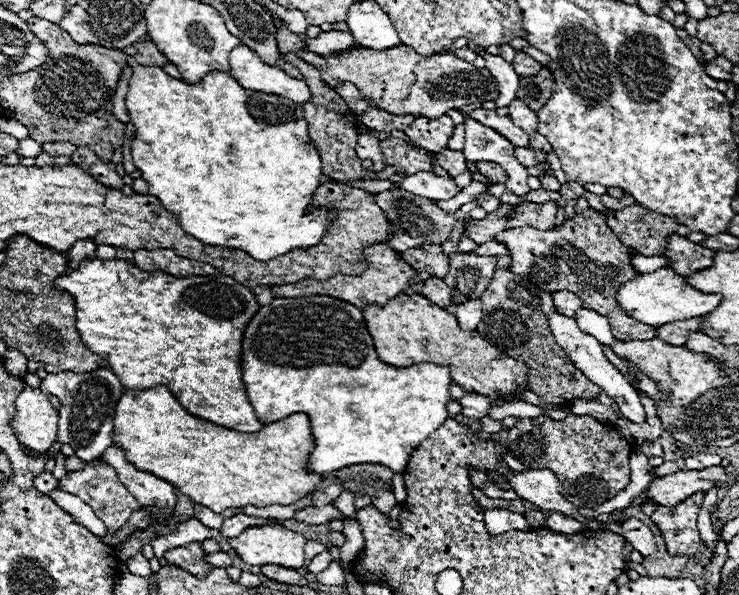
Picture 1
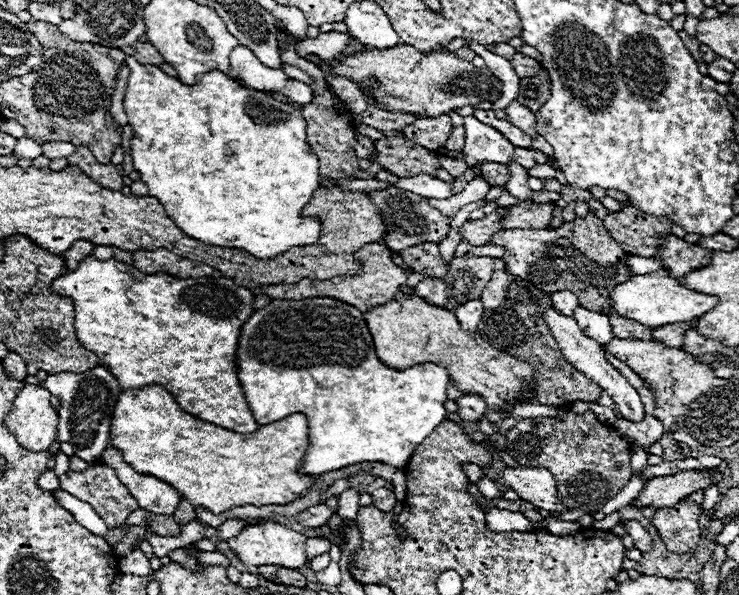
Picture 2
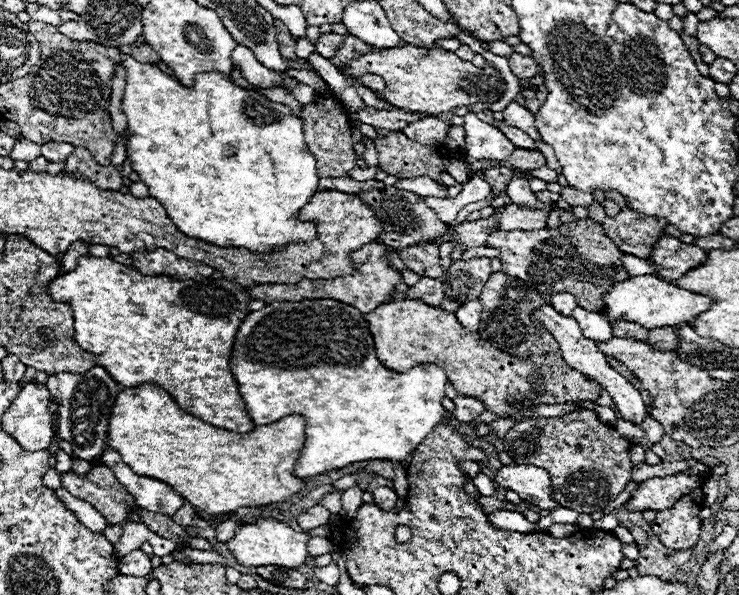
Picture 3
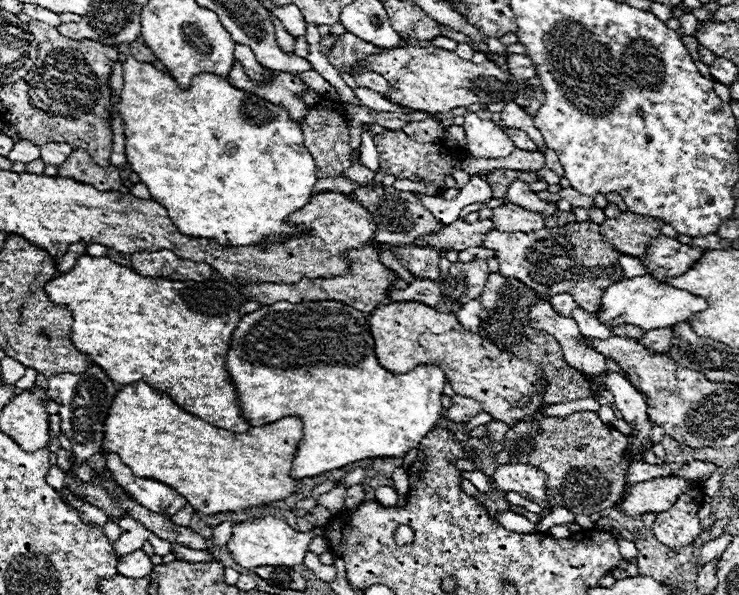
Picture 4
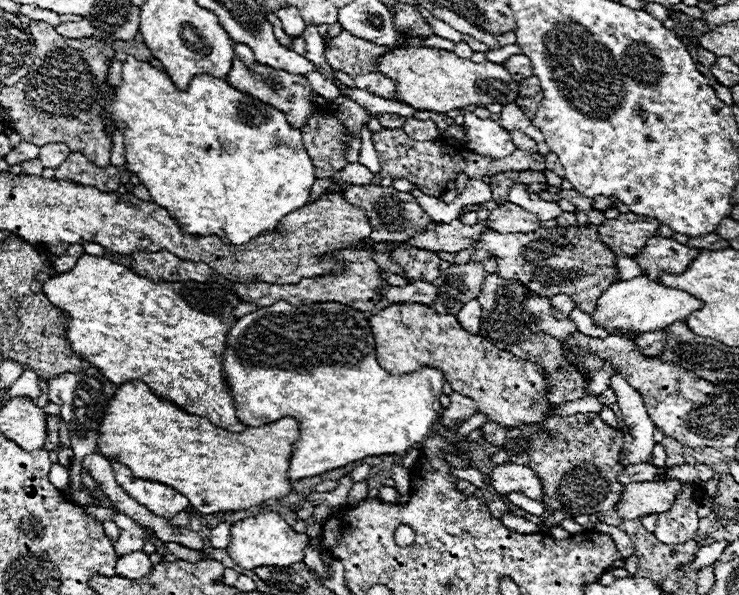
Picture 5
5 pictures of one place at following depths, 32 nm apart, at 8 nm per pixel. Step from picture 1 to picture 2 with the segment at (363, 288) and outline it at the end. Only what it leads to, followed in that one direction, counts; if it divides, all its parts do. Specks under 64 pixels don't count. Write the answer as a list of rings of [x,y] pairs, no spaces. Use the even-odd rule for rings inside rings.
[[[372,242],[356,252],[356,260],[364,260],[360,274],[336,276],[330,280],[300,280],[296,284],[270,284],[270,286],[262,286],[260,292],[252,292],[252,294],[254,296],[266,294],[270,300],[302,300],[302,298],[322,298],[324,296],[324,298],[336,298],[350,306],[356,306],[360,312],[368,312],[380,304],[386,304],[388,300],[392,300],[392,296],[398,294],[398,288],[406,284],[408,268],[406,270],[398,268],[392,262],[390,254],[392,254],[392,250],[388,246]]]

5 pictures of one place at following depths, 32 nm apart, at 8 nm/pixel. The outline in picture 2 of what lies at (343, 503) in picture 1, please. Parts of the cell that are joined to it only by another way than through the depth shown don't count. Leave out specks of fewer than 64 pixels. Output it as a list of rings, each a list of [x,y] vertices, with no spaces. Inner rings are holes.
[[[348,488],[340,494],[340,516],[354,520],[356,512],[358,512],[358,500],[360,500],[360,492],[356,488]]]

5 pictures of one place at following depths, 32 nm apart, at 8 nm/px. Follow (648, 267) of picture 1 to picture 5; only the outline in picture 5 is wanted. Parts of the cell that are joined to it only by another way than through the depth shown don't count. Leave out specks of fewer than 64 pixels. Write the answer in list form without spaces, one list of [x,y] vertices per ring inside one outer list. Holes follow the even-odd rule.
[[[618,256],[616,258],[616,268],[618,268],[618,280],[632,280],[632,278],[636,278],[636,276],[642,274],[640,266],[630,256],[628,258]]]

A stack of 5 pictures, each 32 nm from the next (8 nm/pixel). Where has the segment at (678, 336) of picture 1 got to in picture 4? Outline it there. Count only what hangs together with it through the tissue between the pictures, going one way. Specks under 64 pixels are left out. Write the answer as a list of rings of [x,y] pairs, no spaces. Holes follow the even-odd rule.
[[[670,328],[648,330],[644,334],[644,338],[640,338],[640,344],[648,346],[650,352],[666,352],[670,348],[670,338],[672,338],[672,330]]]

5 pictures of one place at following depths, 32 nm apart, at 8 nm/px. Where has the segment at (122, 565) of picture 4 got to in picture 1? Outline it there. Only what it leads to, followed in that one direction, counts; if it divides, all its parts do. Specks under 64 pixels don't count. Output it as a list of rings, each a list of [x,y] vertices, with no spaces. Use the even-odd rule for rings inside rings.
[[[142,552],[134,554],[132,558],[128,558],[122,566],[122,572],[130,572],[130,574],[136,574],[136,576],[142,576],[142,578],[148,578],[152,574],[150,570],[150,562],[144,558]]]

